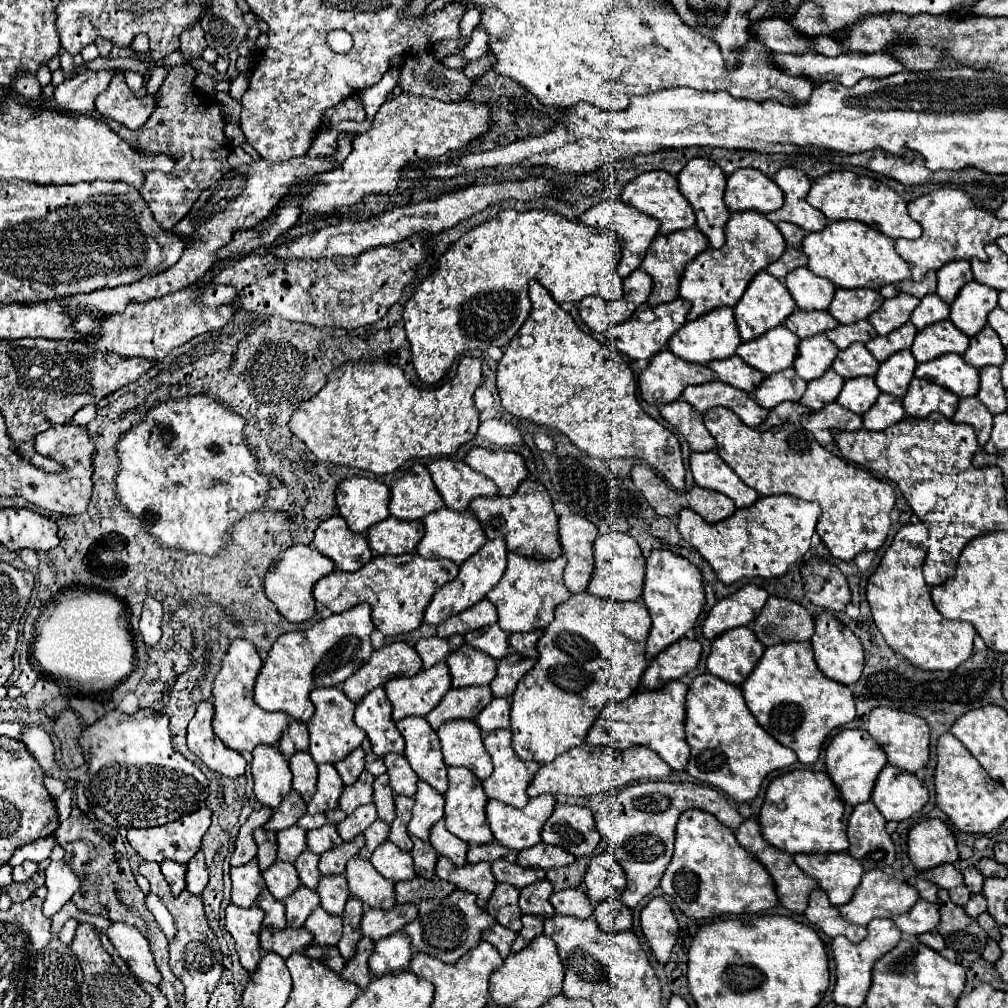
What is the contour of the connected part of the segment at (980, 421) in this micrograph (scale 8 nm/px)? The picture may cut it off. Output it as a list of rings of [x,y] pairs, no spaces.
[[[973,396],[973,398],[961,398],[957,414],[953,416],[953,422],[957,424],[969,424],[975,428],[979,446],[985,446],[991,436],[993,426],[993,414]]]

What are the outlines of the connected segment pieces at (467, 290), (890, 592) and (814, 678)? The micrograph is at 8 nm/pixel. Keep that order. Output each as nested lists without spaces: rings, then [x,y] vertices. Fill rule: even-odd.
[[[501,210],[495,218],[471,228],[453,242],[439,258],[437,270],[415,286],[415,292],[403,306],[405,334],[419,378],[425,384],[437,384],[461,352],[487,350],[491,346],[505,348],[529,316],[529,280],[539,280],[559,304],[579,302],[591,294],[605,300],[619,300],[623,296],[623,280],[617,276],[619,258],[621,248],[611,230],[571,222],[551,210]]]
[[[917,522],[901,526],[883,554],[881,564],[869,576],[867,602],[879,632],[895,652],[923,670],[955,670],[973,652],[975,628],[967,622],[947,620],[935,610],[929,596],[931,588],[921,574],[928,546],[929,531],[925,524]]]
[[[785,642],[785,644],[769,646],[765,650],[763,658],[759,660],[759,664],[755,666],[755,670],[751,672],[751,676],[741,684],[741,690],[745,696],[747,708],[757,718],[757,722],[777,742],[791,748],[797,754],[799,762],[803,762],[803,764],[813,764],[819,758],[823,742],[833,728],[843,726],[855,718],[855,700],[853,700],[851,688],[823,676],[823,672],[817,668],[817,664],[813,660],[811,642]]]

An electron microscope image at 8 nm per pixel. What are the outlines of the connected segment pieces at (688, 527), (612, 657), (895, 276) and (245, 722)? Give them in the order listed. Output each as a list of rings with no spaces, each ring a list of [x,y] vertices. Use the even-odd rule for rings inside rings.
[[[789,494],[761,496],[753,506],[739,508],[733,516],[709,524],[697,512],[683,508],[679,512],[679,534],[713,566],[723,584],[733,584],[741,578],[775,578],[783,576],[787,568],[803,558],[811,546],[815,524],[819,518],[819,504],[805,502]]]
[[[589,592],[573,594],[567,602],[557,606],[555,620],[545,628],[545,634],[537,642],[537,664],[519,680],[513,692],[511,704],[511,734],[513,750],[521,760],[533,760],[539,764],[555,760],[559,754],[585,742],[585,736],[595,722],[597,714],[607,704],[623,702],[631,696],[647,668],[645,646],[651,630],[651,618],[643,602],[617,602],[591,596]]]
[[[833,222],[821,232],[807,234],[803,240],[803,252],[809,258],[807,268],[815,276],[823,276],[841,288],[875,288],[885,284],[897,284],[911,278],[909,266],[895,252],[895,240],[883,236],[883,232],[863,222]]]
[[[235,638],[223,656],[221,670],[215,676],[213,686],[213,732],[223,740],[225,746],[237,752],[251,752],[259,744],[277,744],[283,730],[289,724],[289,716],[283,712],[267,712],[253,702],[255,678],[261,670],[261,658],[255,646],[243,638]]]

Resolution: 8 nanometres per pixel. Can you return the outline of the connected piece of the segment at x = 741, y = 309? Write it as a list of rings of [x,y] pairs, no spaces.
[[[761,270],[753,280],[751,284],[747,286],[745,290],[745,296],[737,302],[737,306],[733,308],[735,310],[735,320],[737,320],[737,328],[739,328],[739,334],[743,338],[743,342],[749,342],[749,340],[755,340],[757,336],[765,334],[767,330],[771,328],[777,328],[785,322],[785,318],[795,310],[795,300],[791,298],[787,286],[773,278],[771,274],[767,274],[765,270]]]

